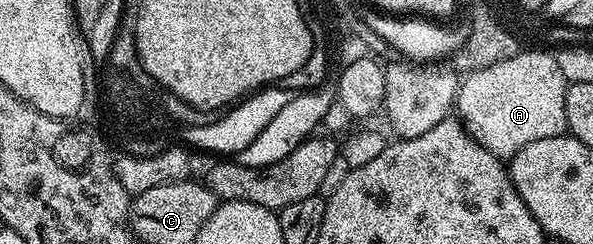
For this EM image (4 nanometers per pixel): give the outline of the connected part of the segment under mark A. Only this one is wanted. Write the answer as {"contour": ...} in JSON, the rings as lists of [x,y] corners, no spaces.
{"contour":[[[541,47],[527,49],[511,58],[503,59],[502,62],[497,62],[493,66],[487,67],[485,70],[475,70],[470,72],[468,76],[460,82],[457,90],[457,100],[455,102],[456,116],[460,118],[465,128],[468,129],[469,136],[474,137],[487,151],[491,151],[491,155],[495,155],[502,159],[511,159],[519,151],[523,151],[523,147],[527,147],[527,143],[535,143],[535,139],[551,139],[552,137],[562,136],[562,134],[566,132],[565,91],[567,88],[567,82],[563,73],[559,69],[559,63],[557,62],[556,56],[554,56],[552,52],[549,54],[544,53],[544,51],[546,50]]]}

